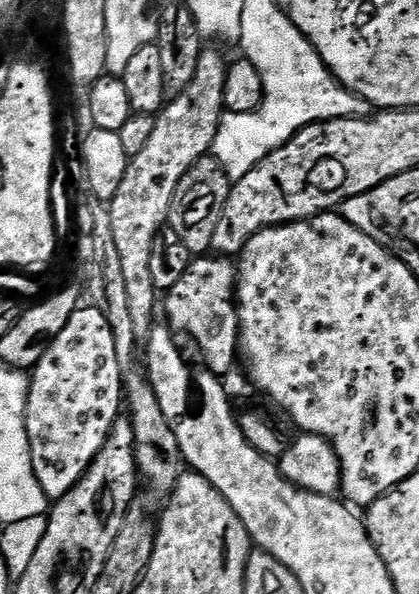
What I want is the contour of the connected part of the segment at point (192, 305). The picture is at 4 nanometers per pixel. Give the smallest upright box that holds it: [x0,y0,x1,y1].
[164,257,239,373]

